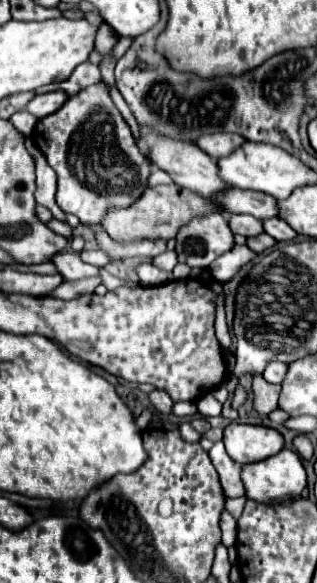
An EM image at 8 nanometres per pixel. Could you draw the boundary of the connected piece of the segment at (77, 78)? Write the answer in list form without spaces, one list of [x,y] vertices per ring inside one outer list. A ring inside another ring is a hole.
[[[84,62],[80,66],[74,68],[74,72],[70,74],[70,78],[66,78],[64,82],[58,82],[58,84],[48,84],[41,86],[36,90],[36,94],[43,94],[55,90],[64,90],[68,96],[72,96],[74,92],[90,86],[90,84],[96,84],[100,80],[100,70],[98,66],[94,66],[92,62]]]

